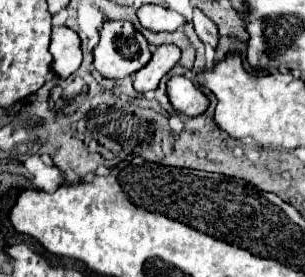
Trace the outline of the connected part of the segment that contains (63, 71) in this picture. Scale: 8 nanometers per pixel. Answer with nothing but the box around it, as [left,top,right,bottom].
[49,28,81,80]

